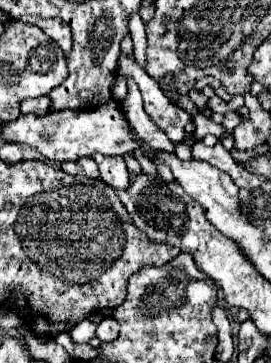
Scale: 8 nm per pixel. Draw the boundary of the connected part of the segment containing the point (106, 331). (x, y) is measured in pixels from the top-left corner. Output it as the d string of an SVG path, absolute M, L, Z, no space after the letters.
M103 318L97 324L97 338L103 342L111 342L119 334L119 324L113 318Z

